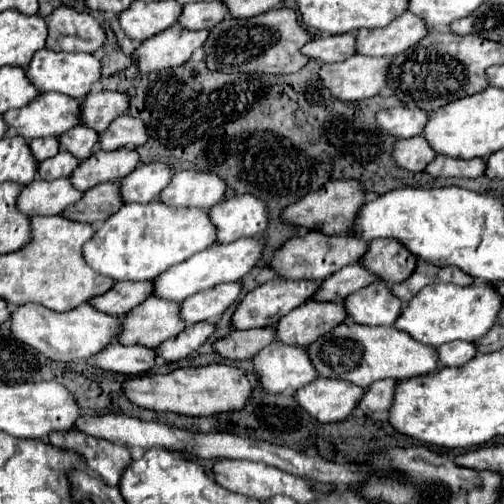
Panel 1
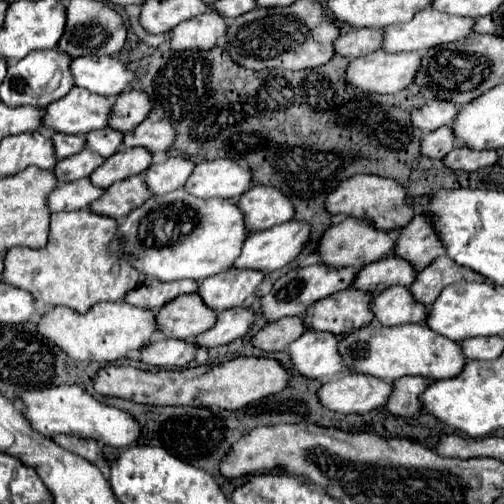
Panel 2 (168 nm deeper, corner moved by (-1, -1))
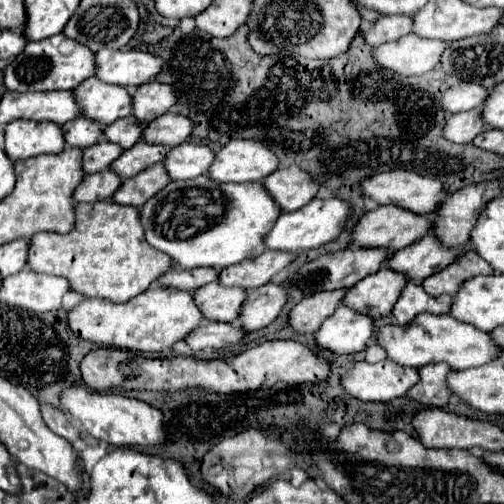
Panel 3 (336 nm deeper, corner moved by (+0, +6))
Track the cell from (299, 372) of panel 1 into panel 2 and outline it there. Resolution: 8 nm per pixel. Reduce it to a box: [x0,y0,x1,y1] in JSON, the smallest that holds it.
[287,332,339,384]

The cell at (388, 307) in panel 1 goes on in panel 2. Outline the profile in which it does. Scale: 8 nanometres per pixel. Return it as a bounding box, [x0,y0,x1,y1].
[371,286,427,326]

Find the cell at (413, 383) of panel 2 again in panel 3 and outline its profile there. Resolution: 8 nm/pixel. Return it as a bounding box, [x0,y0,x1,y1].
[412,365,452,407]

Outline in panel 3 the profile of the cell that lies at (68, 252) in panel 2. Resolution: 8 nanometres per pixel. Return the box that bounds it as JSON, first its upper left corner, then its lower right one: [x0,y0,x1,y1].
[28,201,174,303]

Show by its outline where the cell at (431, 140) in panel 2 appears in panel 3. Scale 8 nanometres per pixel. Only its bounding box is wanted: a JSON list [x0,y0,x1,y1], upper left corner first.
[444,109,486,143]

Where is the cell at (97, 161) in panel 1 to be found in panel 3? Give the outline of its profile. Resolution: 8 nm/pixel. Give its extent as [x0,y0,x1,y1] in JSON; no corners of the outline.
[112,141,168,179]

